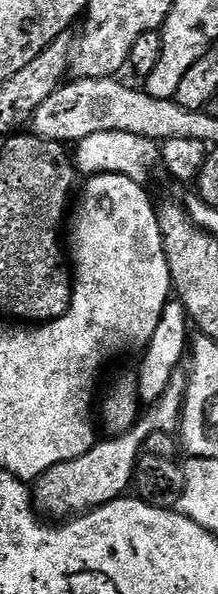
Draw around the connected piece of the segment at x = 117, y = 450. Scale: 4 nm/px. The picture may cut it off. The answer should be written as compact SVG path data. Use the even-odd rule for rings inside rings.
M175 373L167 390L155 402L145 407L144 413L134 422L127 433L113 435L97 441L89 452L76 460L53 465L35 479L32 501L36 514L48 520L63 521L74 515L87 513L97 506L123 497L133 483L134 470L143 448L154 434L177 435L182 424L182 406L185 404L187 375Z

